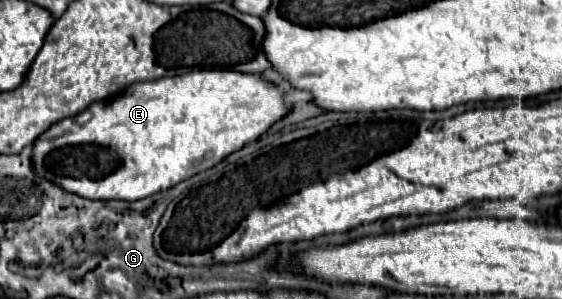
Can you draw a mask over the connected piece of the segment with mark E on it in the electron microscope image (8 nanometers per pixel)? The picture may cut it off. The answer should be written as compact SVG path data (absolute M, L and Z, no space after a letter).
M190 71L186 75L162 77L150 83L134 83L122 95L92 103L86 111L62 119L42 133L34 143L34 169L66 191L86 199L136 201L158 191L172 189L180 181L218 165L230 153L236 153L246 143L256 141L290 111L292 107L286 105L284 93L276 83L260 75L246 75L238 71Z

